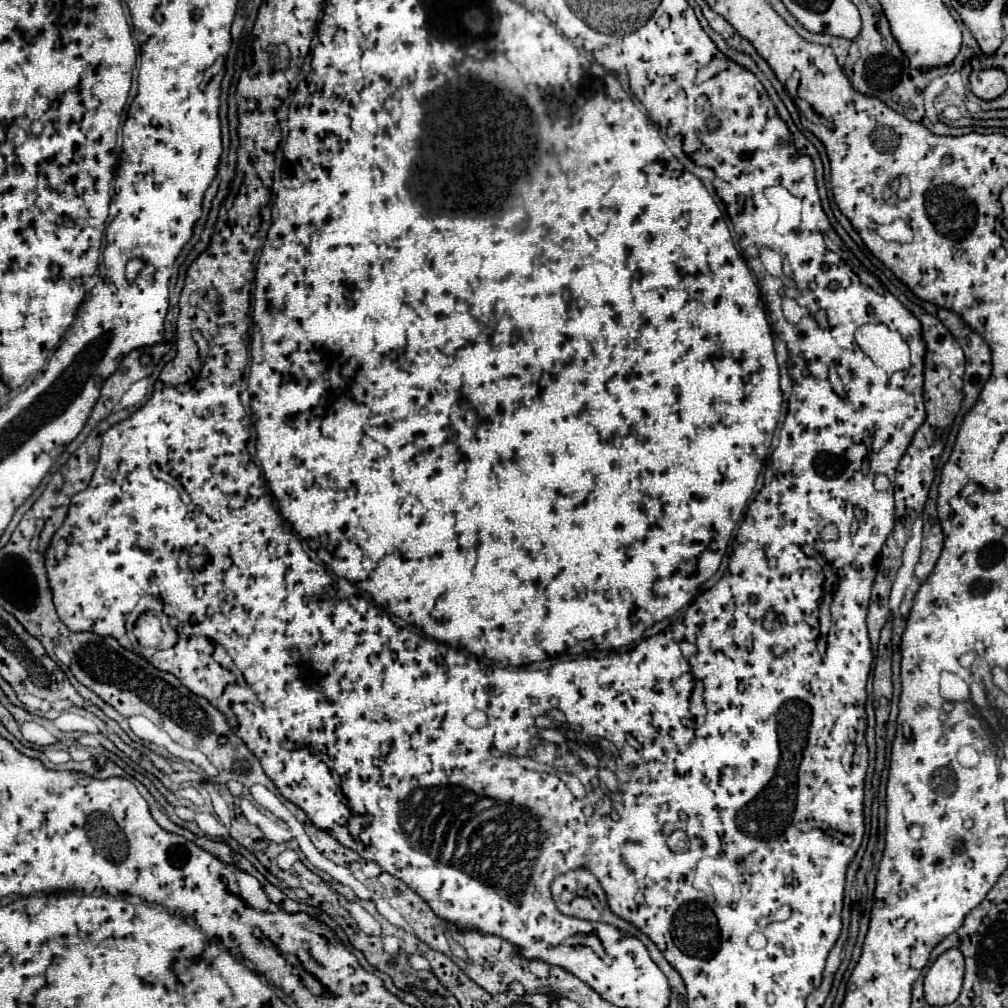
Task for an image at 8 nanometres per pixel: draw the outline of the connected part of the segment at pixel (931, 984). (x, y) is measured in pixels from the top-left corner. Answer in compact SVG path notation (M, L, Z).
M950 948L938 956L924 976L924 998L930 1006L952 1004L964 980L964 958L958 948Z

